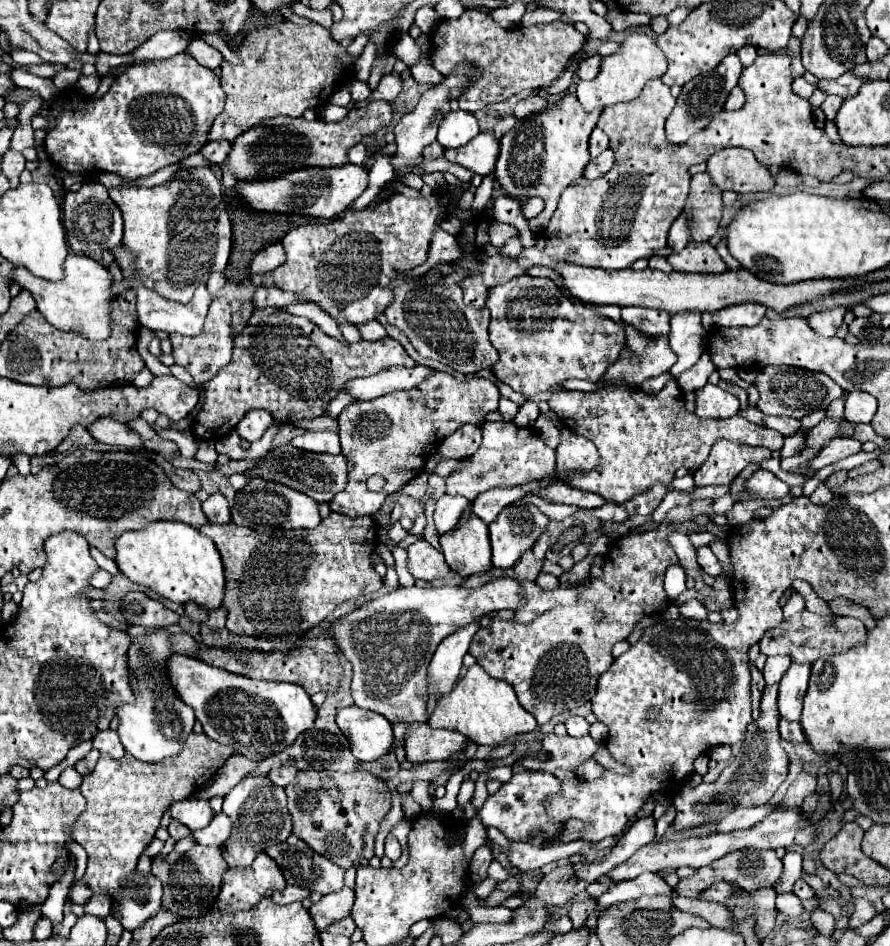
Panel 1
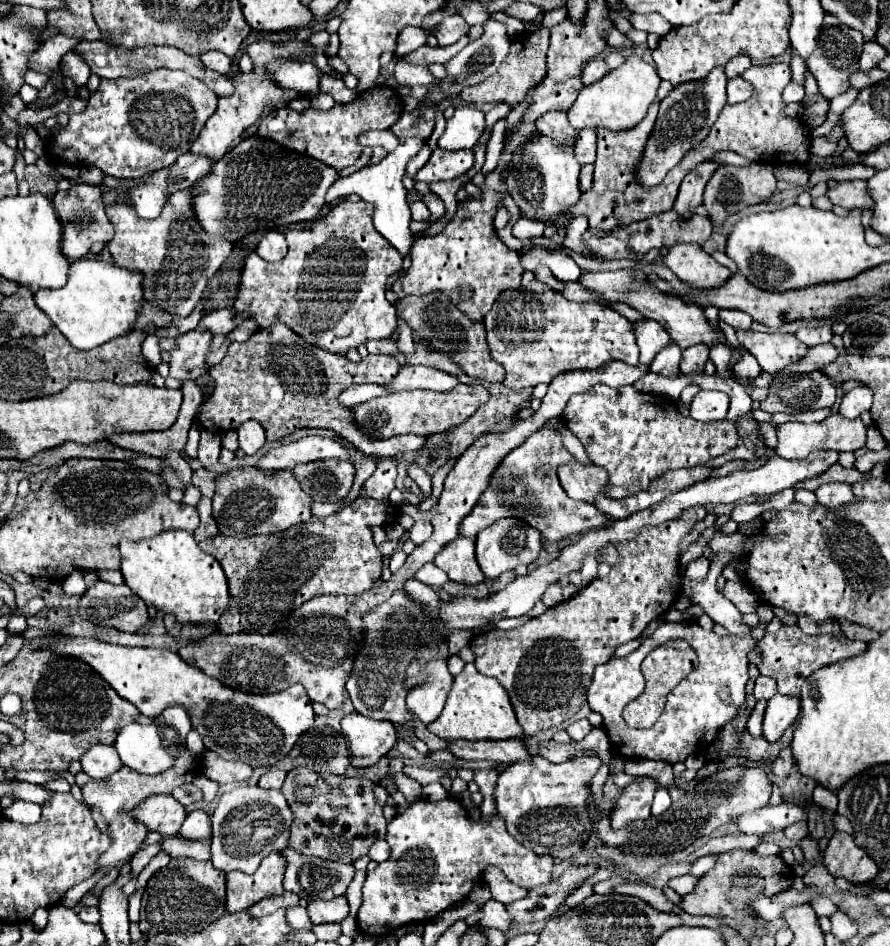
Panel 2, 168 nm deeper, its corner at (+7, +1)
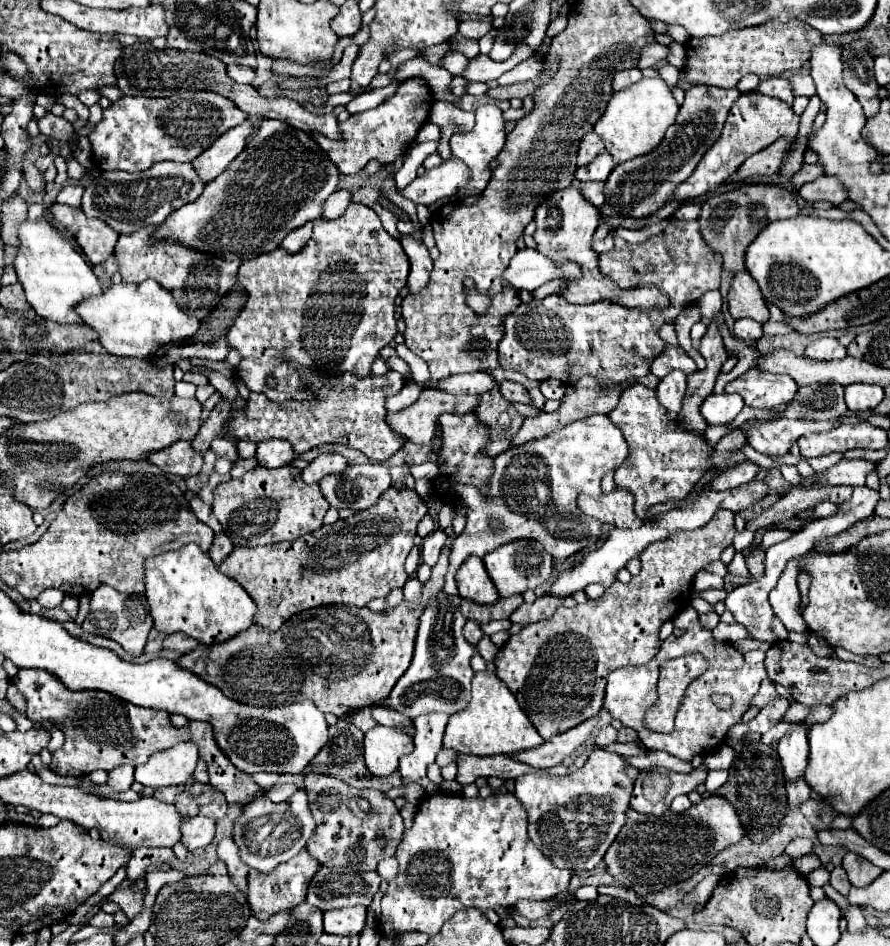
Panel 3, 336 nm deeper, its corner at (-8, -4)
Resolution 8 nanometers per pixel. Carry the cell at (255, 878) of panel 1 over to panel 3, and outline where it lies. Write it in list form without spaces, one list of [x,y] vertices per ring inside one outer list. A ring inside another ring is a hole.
[[[299,851],[299,855],[295,855],[291,861],[281,863],[279,867],[275,867],[271,873],[259,873],[259,871],[251,871],[247,877],[247,901],[251,905],[251,911],[257,919],[269,919],[271,915],[285,911],[285,909],[293,909],[297,907],[301,901],[305,901],[307,895],[307,887],[311,877],[317,873],[319,863],[307,855],[307,851]]]

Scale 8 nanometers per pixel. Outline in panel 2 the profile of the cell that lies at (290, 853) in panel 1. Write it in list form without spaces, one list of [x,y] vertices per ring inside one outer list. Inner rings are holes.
[[[286,846],[282,854],[288,860],[284,888],[288,892],[298,894],[300,898],[332,900],[332,898],[344,896],[346,888],[354,878],[352,864],[308,858],[308,856],[296,854],[296,850],[290,850],[290,846]]]

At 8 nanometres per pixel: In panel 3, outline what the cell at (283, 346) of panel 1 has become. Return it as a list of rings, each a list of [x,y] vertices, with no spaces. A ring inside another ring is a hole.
[[[303,369],[305,389],[311,391],[313,401],[283,401],[273,403],[263,393],[251,393],[245,407],[239,407],[227,421],[227,435],[233,439],[263,441],[271,437],[287,439],[297,453],[305,453],[321,443],[343,443],[363,451],[369,459],[387,461],[395,455],[405,439],[385,423],[385,397],[395,395],[405,385],[401,373],[389,369],[385,375],[357,377],[355,373],[327,375]]]

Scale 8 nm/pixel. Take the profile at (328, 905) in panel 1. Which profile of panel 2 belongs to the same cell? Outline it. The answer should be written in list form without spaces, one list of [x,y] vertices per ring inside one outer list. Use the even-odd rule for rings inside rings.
[[[334,898],[334,900],[316,900],[308,904],[308,916],[312,924],[330,924],[342,922],[348,916],[348,900]]]

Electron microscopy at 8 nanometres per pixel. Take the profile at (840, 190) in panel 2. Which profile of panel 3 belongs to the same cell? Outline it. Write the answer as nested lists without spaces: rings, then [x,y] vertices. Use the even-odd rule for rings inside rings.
[[[823,175],[811,183],[805,183],[801,189],[799,189],[799,195],[805,199],[805,201],[831,201],[835,207],[839,207],[841,203],[847,201],[847,187],[841,187],[839,179],[835,177],[829,177],[829,175]]]

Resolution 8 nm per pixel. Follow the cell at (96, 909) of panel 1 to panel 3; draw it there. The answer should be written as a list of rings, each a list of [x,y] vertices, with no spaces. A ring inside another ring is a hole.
[[[99,911],[99,913],[91,919],[91,925],[99,927],[99,929],[107,929],[107,927],[115,925],[115,921],[113,921],[113,915],[109,915],[109,913],[105,913],[105,911]]]

